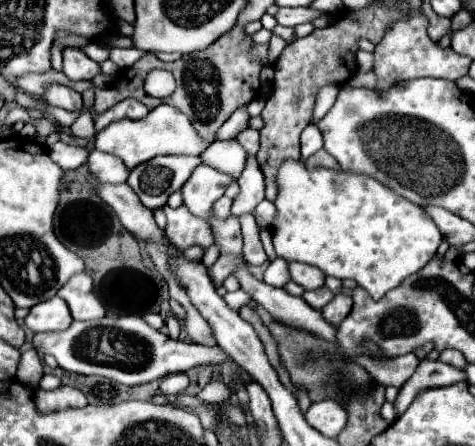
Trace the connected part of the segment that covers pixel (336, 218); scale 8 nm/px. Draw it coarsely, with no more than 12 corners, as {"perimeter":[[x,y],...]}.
{"perimeter":[[277,174],[273,246],[379,300],[441,232],[369,176]]}

